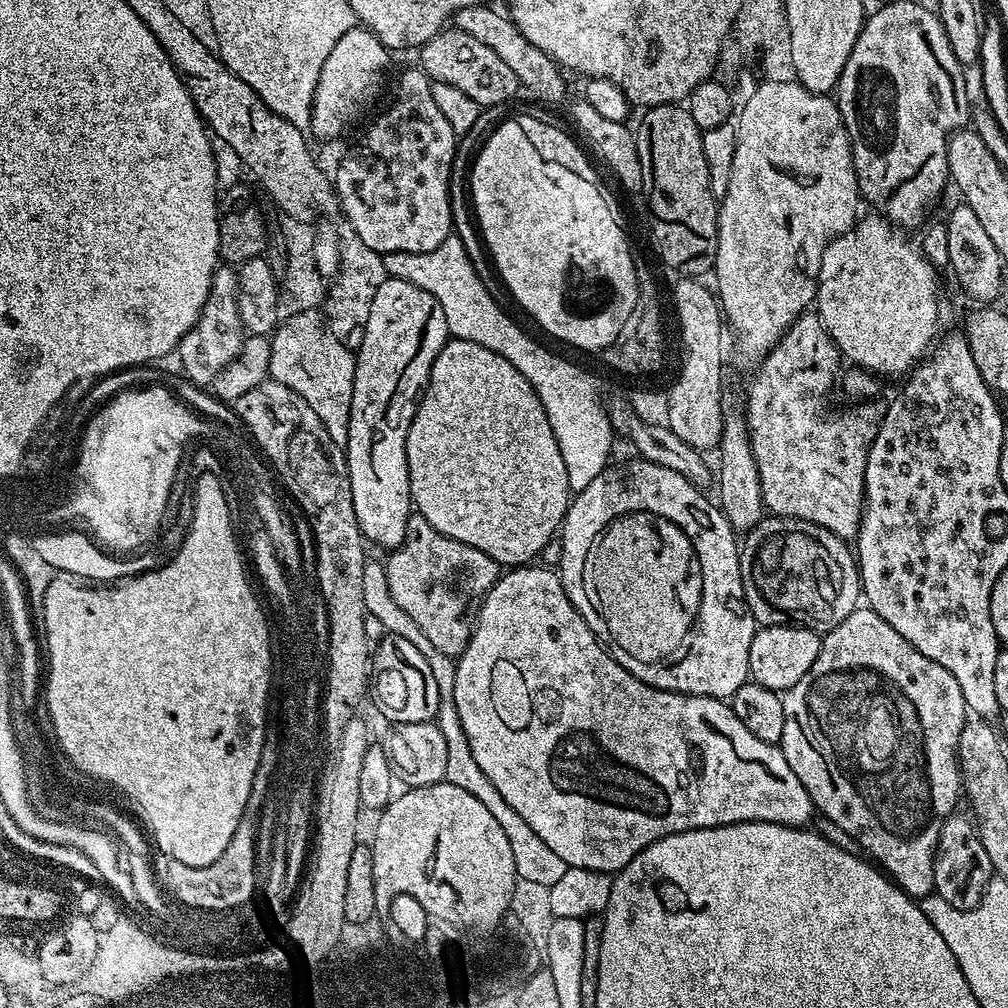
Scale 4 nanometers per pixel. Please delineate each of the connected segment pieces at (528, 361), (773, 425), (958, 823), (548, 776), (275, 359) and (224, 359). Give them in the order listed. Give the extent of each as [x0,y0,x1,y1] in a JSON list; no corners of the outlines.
[[383,234,614,493],[742,314,882,538],[934,814,994,910],[454,566,814,874],[270,310,356,446],[178,266,246,386]]

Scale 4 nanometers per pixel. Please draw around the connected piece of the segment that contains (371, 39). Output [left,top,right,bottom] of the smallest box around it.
[310,26,389,140]

